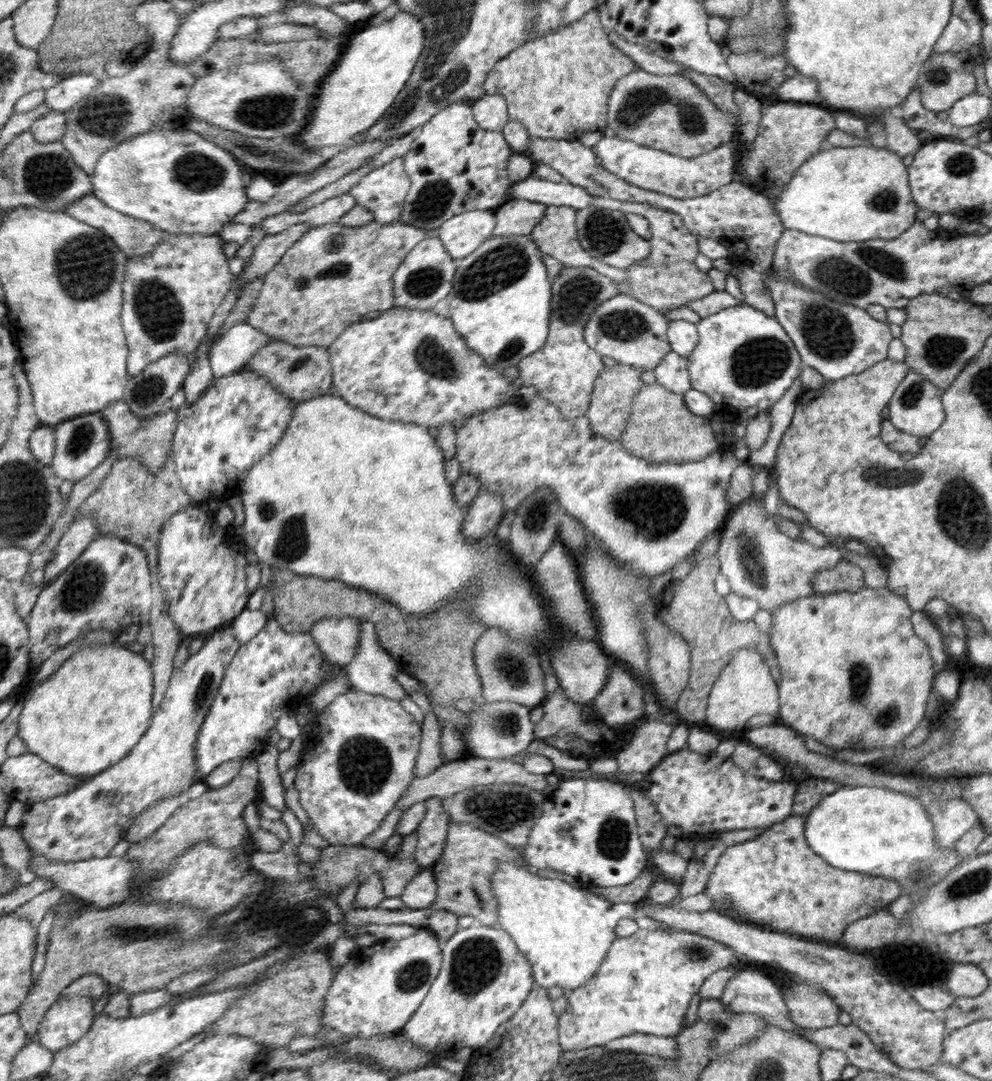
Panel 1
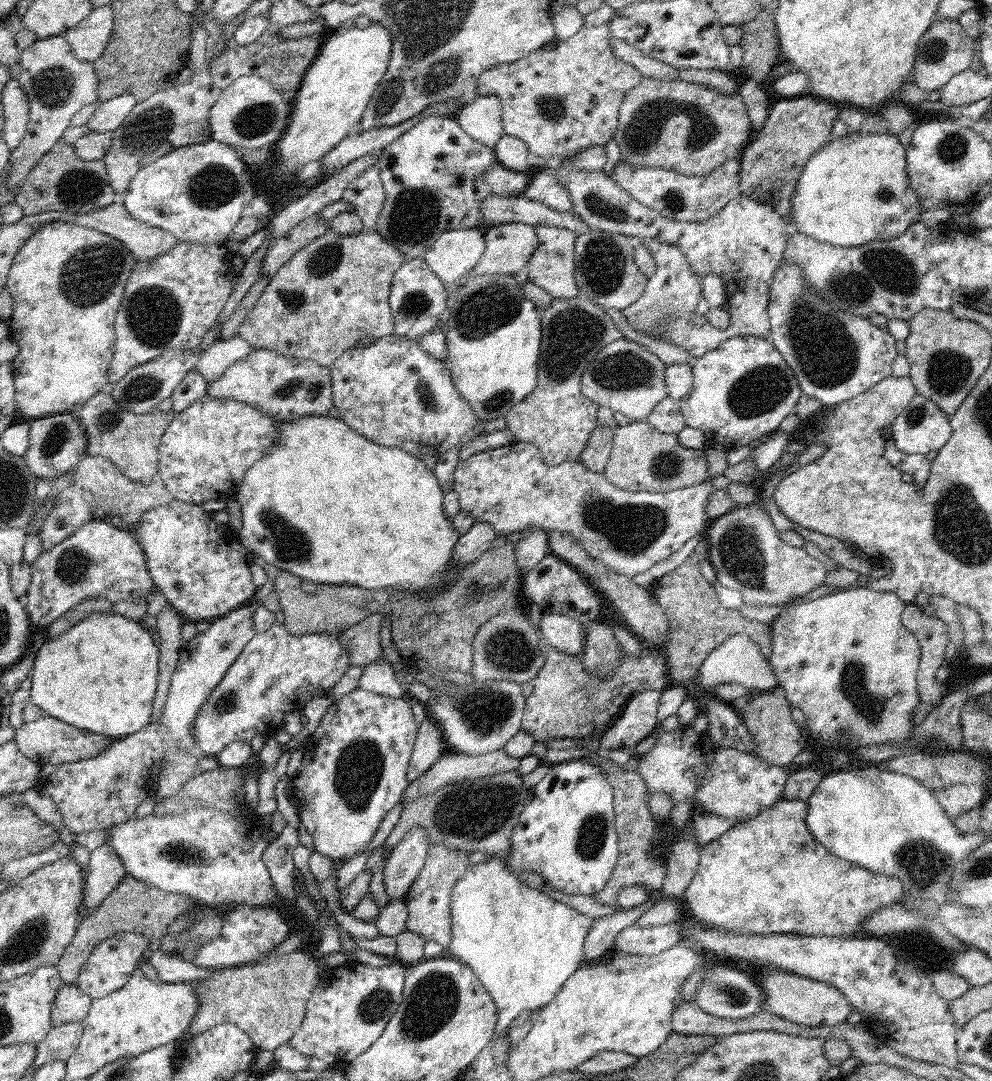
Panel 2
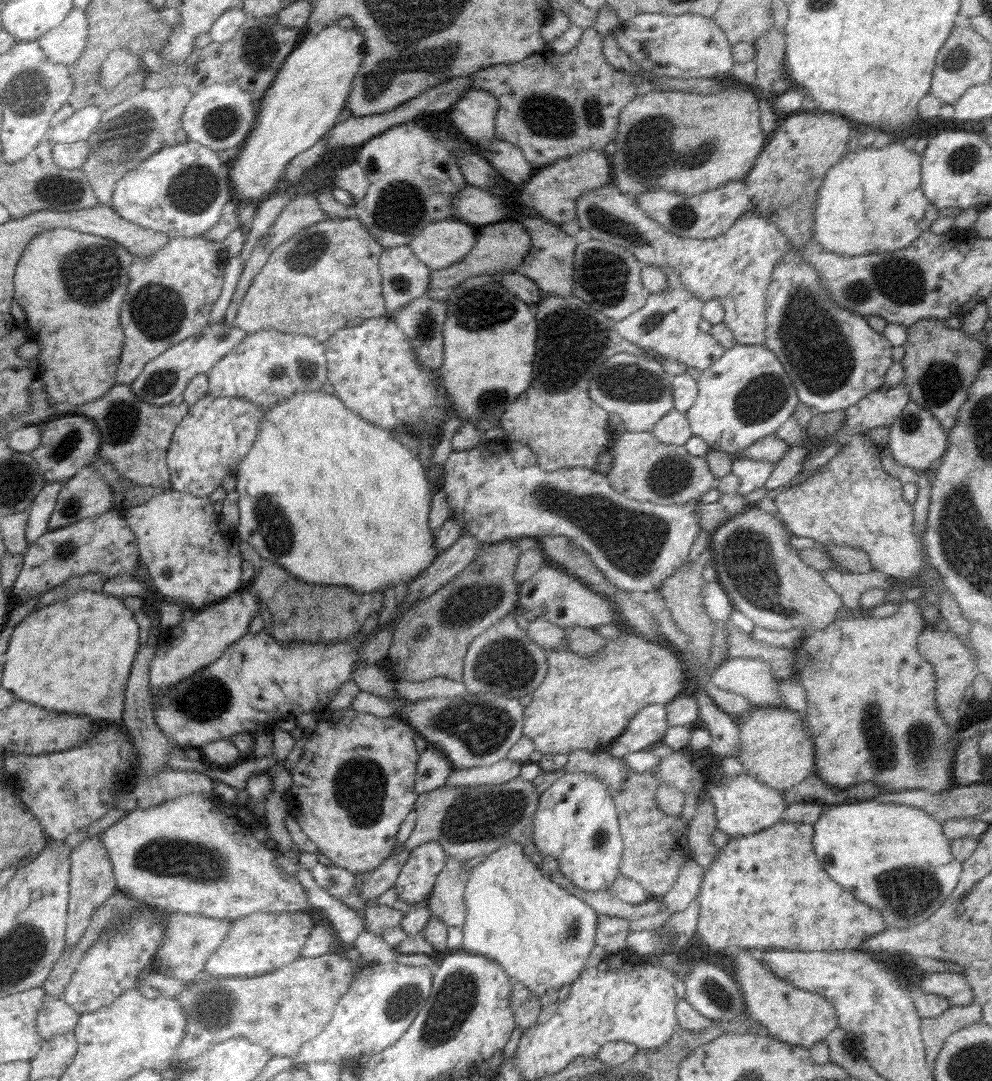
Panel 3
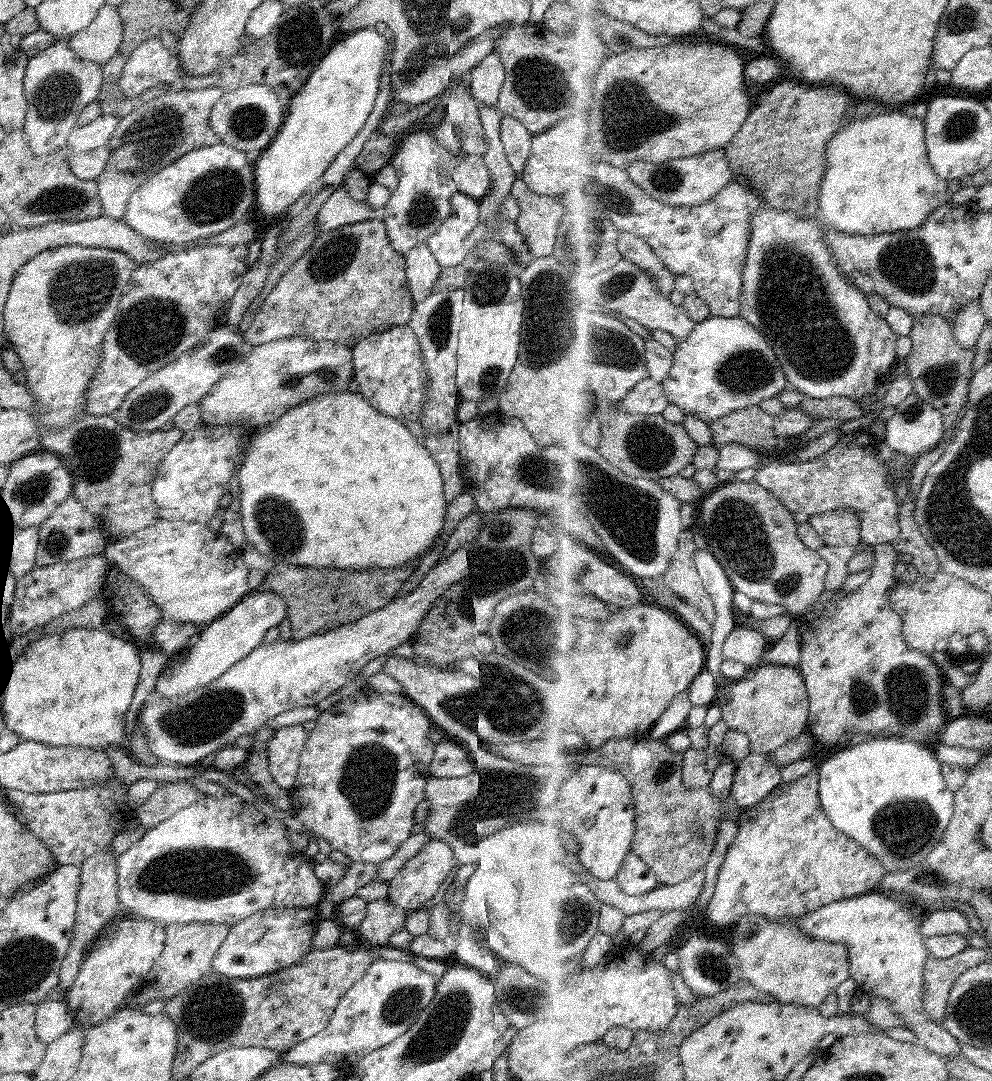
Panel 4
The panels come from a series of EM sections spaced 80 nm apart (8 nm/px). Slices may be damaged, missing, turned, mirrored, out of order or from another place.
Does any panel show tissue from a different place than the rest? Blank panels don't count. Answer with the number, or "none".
none

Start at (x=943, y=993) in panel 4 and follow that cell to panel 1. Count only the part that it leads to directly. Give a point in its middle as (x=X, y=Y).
(x=962, y=1012)

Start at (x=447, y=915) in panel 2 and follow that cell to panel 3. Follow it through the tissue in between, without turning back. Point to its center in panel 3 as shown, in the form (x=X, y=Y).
(x=447, y=901)

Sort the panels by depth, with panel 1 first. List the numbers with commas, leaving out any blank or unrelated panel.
1, 2, 3, 4

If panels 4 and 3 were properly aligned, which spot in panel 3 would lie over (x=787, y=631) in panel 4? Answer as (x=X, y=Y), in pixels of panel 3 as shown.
(x=795, y=667)

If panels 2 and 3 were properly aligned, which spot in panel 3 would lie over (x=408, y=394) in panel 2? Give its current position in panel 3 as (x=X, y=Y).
(x=398, y=376)

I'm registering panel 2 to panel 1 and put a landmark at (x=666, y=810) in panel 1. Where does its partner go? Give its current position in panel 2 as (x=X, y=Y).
(x=647, y=792)

